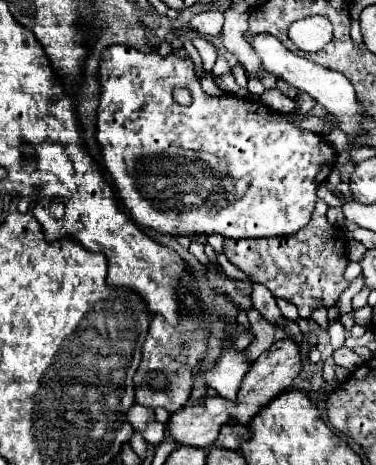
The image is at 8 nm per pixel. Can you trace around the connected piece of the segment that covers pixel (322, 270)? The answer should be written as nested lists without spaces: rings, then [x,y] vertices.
[[[318,199],[312,213],[310,225],[288,237],[266,237],[266,239],[226,239],[224,255],[238,269],[248,273],[256,283],[266,285],[274,297],[282,297],[298,307],[300,317],[308,319],[318,307],[330,307],[338,301],[340,293],[348,287],[342,273],[348,265],[346,259],[346,237],[342,231],[326,221],[328,205]]]

